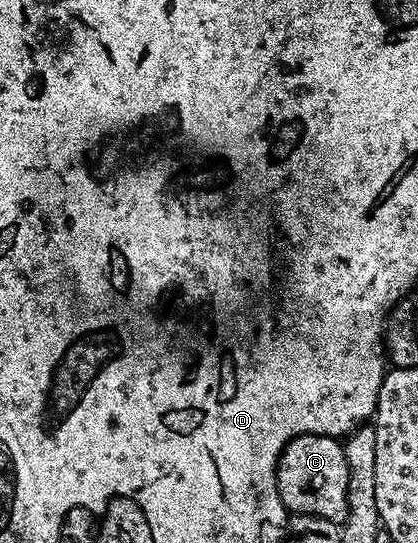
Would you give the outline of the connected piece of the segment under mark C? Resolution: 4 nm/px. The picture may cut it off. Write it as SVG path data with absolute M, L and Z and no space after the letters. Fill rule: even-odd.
M298 435L290 439L279 458L275 480L281 501L295 515L315 515L316 520L342 524L347 517L349 467L343 444L334 435Z

